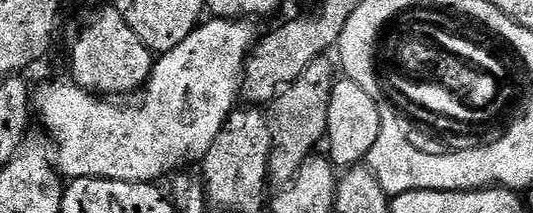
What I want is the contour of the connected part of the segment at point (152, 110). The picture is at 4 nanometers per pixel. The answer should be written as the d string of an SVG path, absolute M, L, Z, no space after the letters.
M212 17L210 21L211 22L204 21L202 24L196 26L192 34L185 36L185 40L181 40L181 44L177 44L177 48L173 48L169 52L158 55L158 57L154 59L151 74L147 78L147 85L136 93L126 96L100 96L92 94L89 90L84 90L83 87L75 85L74 81L71 80L66 80L67 82L49 82L41 87L39 91L34 91L34 113L37 115L38 121L39 118L43 121L43 126L47 129L48 136L55 141L53 161L64 179L104 178L105 180L149 182L155 184L160 181L158 178L163 178L166 174L171 173L171 175L174 175L182 168L187 168L190 162L195 162L195 164L202 163L205 152L209 152L209 147L213 145L213 140L217 140L217 132L221 132L225 120L237 108L237 103L240 101L243 88L243 69L247 63L247 56L251 53L251 47L254 46L257 41L257 33L255 34L254 28L247 23L250 21L217 17Z

